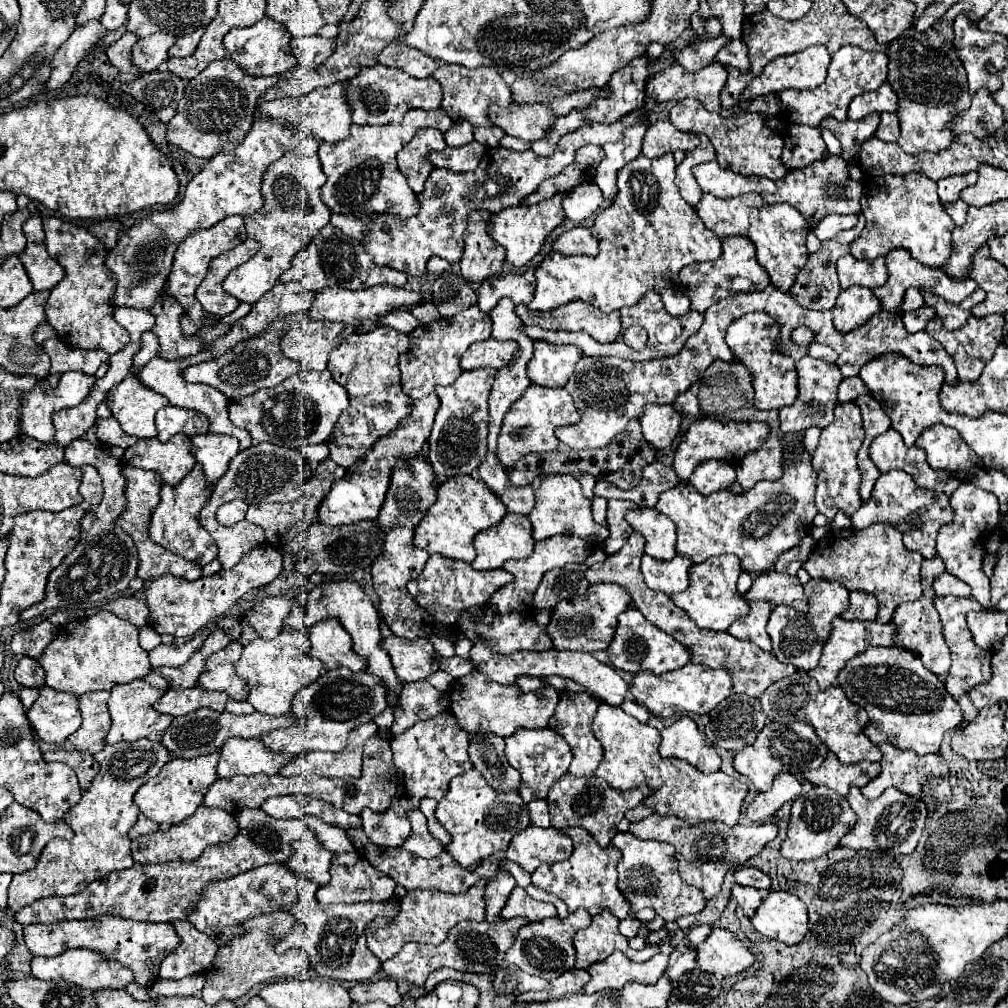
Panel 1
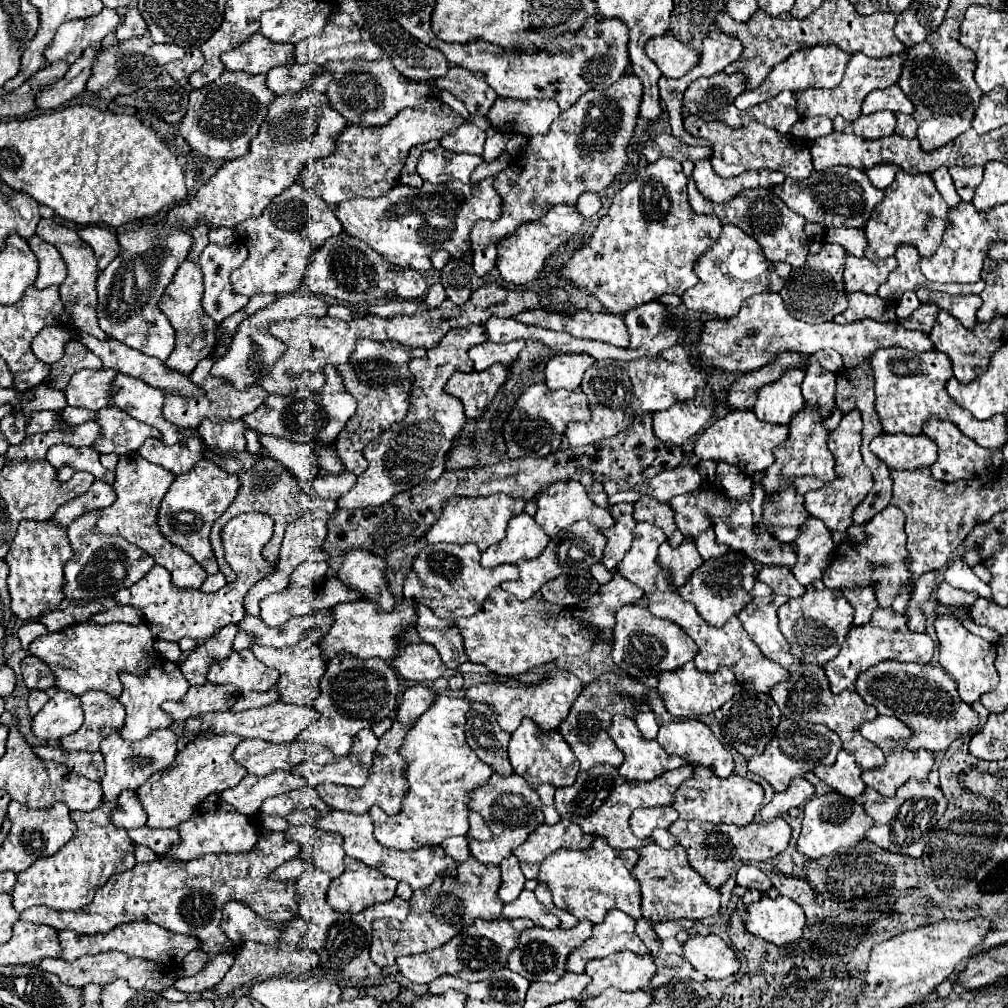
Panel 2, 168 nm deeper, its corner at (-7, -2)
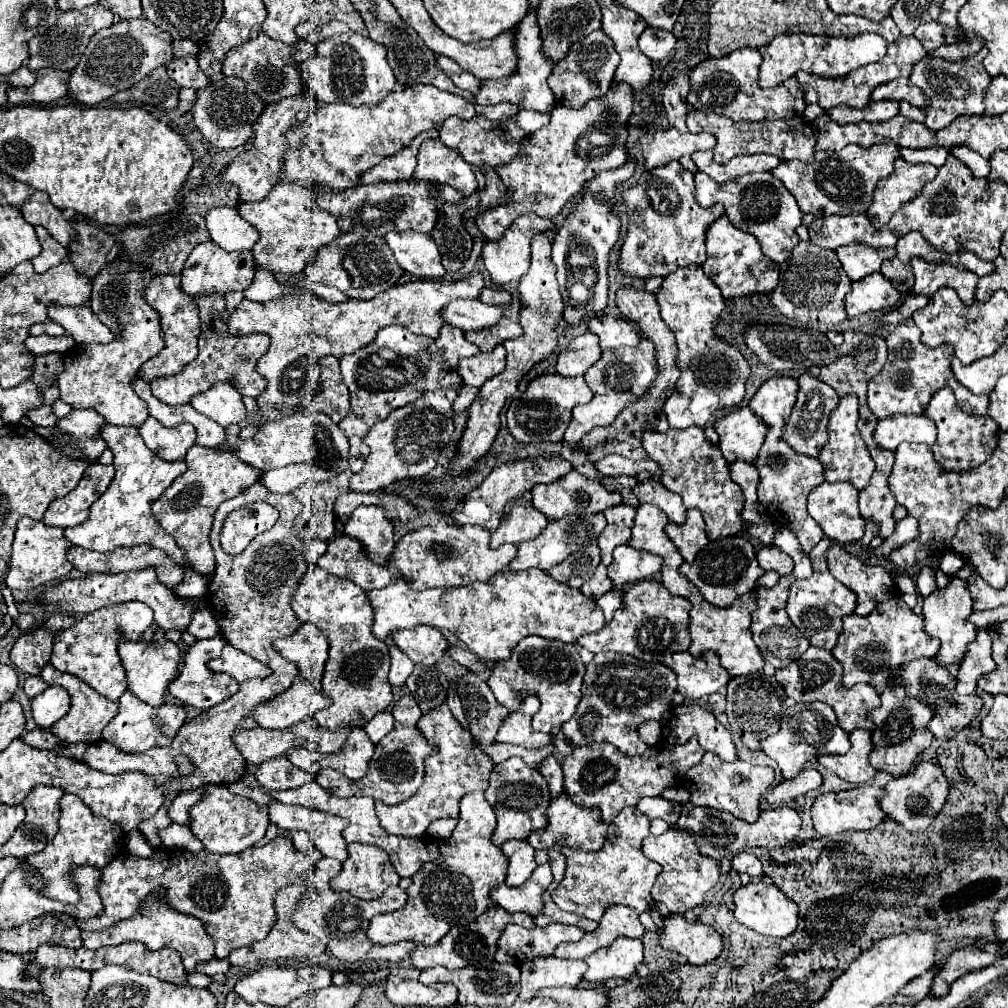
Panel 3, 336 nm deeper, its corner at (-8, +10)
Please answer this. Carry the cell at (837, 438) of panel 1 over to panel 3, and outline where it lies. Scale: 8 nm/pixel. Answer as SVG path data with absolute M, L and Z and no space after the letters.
M849 394L849 396L841 396L837 408L831 412L829 416L829 440L827 444L821 448L819 460L825 466L825 478L829 482L851 482L855 484L859 490L863 486L867 486L873 470L875 470L875 462L867 452L865 440L861 438L859 430L857 430L857 396Z

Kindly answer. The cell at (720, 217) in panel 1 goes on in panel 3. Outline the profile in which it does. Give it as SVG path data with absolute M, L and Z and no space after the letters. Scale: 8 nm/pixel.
M771 172L747 174L725 184L715 184L707 174L695 174L695 198L703 208L711 208L715 202L725 206L725 216L739 230L745 230L757 238L765 256L773 258L773 262L785 262L799 238L795 228L801 224L803 212L797 206L793 194L785 190L783 182L777 180Z

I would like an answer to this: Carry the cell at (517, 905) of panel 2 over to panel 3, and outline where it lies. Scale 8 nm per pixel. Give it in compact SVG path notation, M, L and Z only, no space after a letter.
M543 864L533 872L533 876L525 884L517 886L517 888L511 888L507 884L495 886L491 890L491 898L511 914L513 912L527 912L535 918L543 906L541 896L549 888L551 882L553 882L551 868L549 868L549 864Z

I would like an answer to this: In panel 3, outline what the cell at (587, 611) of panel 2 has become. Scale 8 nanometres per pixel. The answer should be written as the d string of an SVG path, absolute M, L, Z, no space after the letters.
M621 544L615 548L613 552L613 562L609 564L609 578L613 580L613 588L619 588L623 584L635 584L639 580L649 580L653 578L659 570L661 570L661 556L653 556L653 554L645 554L643 550L633 550L627 544Z

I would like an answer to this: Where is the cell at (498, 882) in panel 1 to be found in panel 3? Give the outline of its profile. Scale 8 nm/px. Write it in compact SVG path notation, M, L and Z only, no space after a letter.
M509 840L501 846L501 850L509 858L509 870L507 870L505 884L521 886L525 880L529 880L529 876L537 868L533 846L529 846L527 840Z

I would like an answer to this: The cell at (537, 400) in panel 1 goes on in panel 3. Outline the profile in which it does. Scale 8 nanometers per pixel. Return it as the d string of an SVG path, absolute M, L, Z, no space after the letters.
M543 374L529 382L527 392L515 398L507 408L507 426L517 442L561 442L571 422L571 410L577 404L591 402L593 394L583 376L563 378L559 374Z

